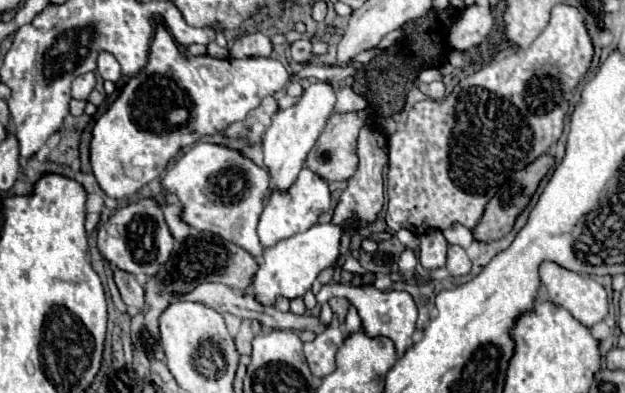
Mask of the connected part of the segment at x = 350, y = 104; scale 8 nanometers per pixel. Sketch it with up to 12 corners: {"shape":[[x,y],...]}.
{"shape":[[352,88],[338,90],[334,112],[350,112],[368,106]]}

